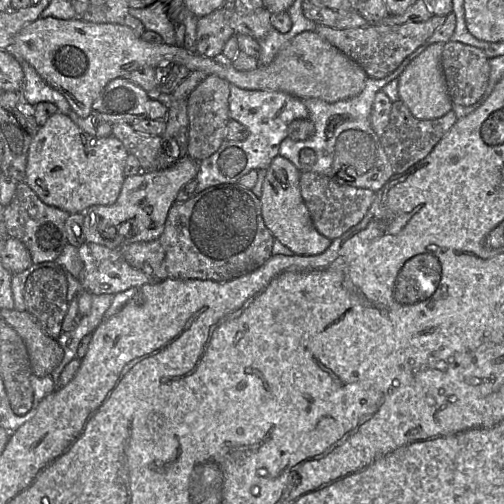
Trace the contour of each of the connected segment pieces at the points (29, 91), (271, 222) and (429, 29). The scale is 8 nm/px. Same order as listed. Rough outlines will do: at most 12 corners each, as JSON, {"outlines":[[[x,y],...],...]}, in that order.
{"outlines":[[[26,60],[22,99],[32,105],[51,102],[68,114],[67,99],[50,86]],[[278,155],[261,195],[275,239],[296,255],[331,245],[313,224],[301,171]],[[446,16],[314,31],[381,79]]]}

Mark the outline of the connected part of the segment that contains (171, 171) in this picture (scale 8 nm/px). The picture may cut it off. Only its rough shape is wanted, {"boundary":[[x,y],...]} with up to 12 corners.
{"boundary":[[199,162],[127,176],[84,212],[85,242],[121,251],[157,239]]}

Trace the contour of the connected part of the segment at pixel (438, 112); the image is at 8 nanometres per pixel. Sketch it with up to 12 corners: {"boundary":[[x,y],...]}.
{"boundary":[[444,43],[429,45],[399,77],[414,117],[453,108],[441,66]]}

